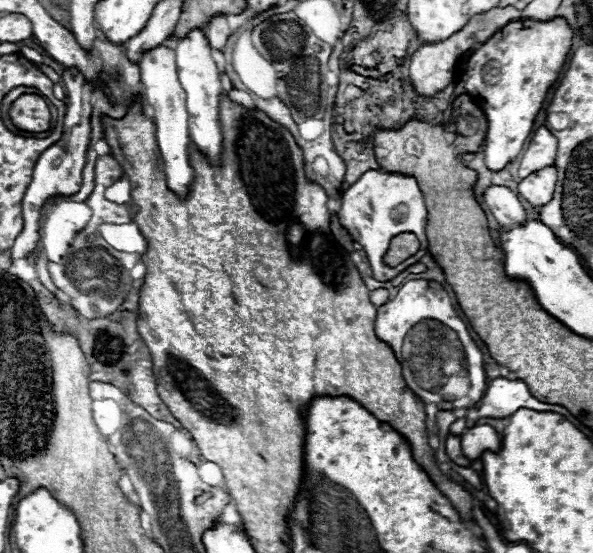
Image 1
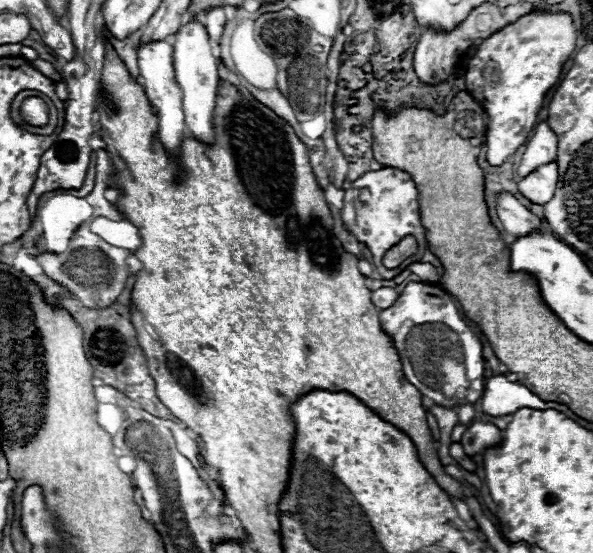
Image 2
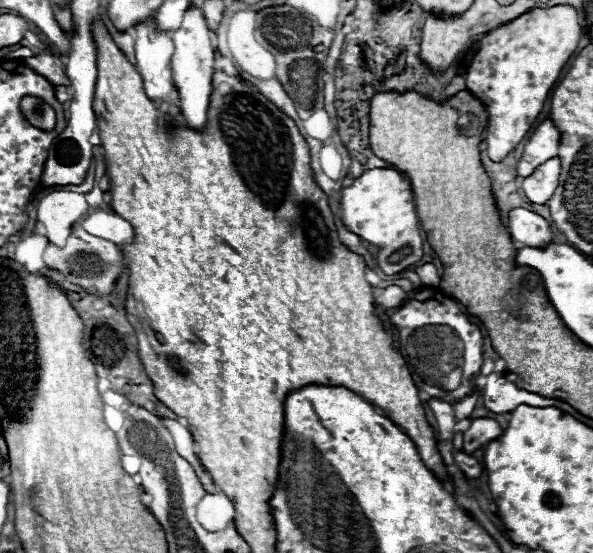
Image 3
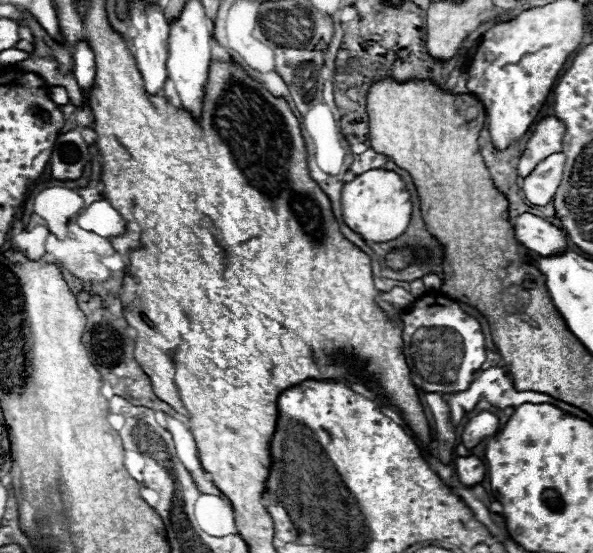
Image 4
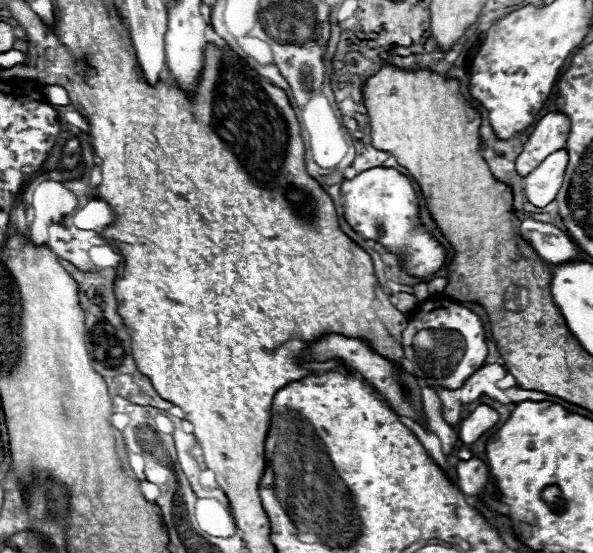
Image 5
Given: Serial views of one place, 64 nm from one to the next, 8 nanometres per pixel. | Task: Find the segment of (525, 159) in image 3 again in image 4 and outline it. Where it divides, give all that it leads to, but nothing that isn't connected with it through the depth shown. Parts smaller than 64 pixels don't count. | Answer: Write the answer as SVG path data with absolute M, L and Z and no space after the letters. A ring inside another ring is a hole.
M548 116L540 120L526 144L526 150L520 156L518 176L526 178L536 168L536 164L540 164L540 160L560 152L562 138L564 138L564 124L556 116Z

